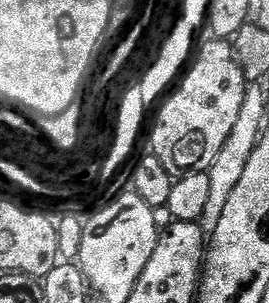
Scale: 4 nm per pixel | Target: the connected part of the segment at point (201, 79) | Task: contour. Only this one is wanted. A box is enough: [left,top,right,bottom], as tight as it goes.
[150,40,248,173]

